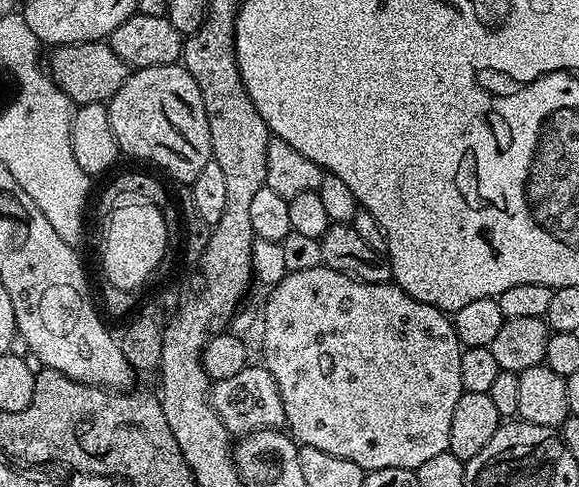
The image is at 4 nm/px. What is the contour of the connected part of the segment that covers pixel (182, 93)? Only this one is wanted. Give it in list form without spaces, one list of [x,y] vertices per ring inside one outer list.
[[[182,64],[135,69],[111,96],[108,109],[112,132],[123,155],[147,158],[185,184],[193,184],[196,176],[200,176],[200,168],[212,161],[202,87],[199,79],[195,75],[193,78]]]

